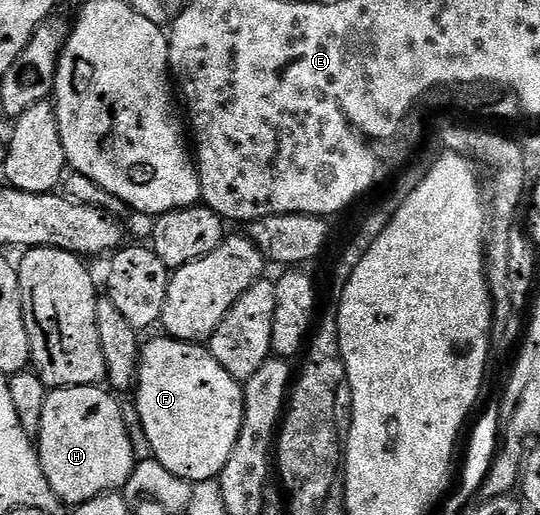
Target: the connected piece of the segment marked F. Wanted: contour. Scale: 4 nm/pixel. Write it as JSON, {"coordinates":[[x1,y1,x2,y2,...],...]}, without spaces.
{"coordinates":[[170,336,162,337,155,338,152,342,144,341,139,352,139,372,133,387,133,395,135,394,135,410,139,413,139,422,143,425,143,434,147,437,152,452,155,453,152,454,154,461,165,464,165,468,169,468,169,472,173,472,173,476,181,476,186,482,192,484,209,479,218,479,225,468,225,464,229,464,229,456,233,452,233,448,237,444,237,436,241,432,241,424,243,423,243,386,233,376,229,376,229,372,225,372,225,368,221,368,221,364,217,364,217,360,211,355,211,351,206,345,182,342]]}

